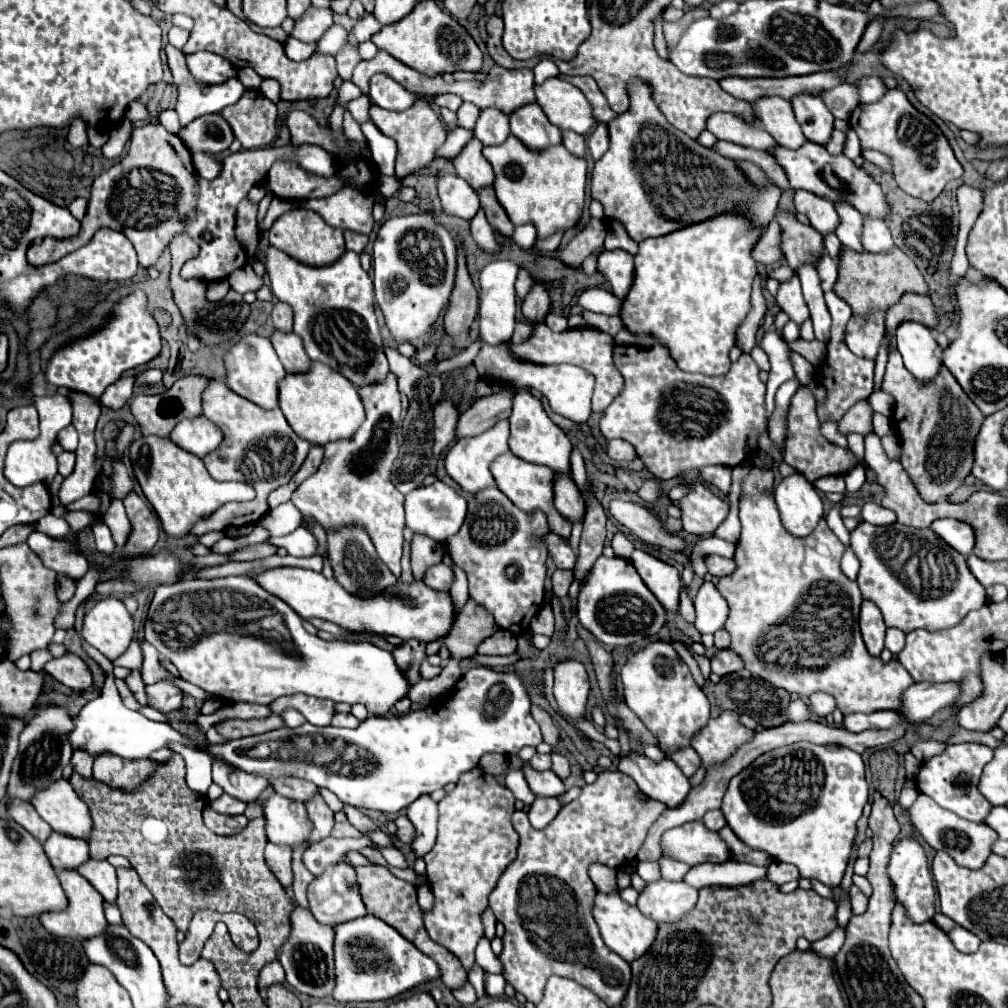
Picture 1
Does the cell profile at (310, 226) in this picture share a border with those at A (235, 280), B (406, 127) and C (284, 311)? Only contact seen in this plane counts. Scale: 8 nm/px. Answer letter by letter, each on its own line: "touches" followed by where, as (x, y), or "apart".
A: apart
B: apart
C: apart

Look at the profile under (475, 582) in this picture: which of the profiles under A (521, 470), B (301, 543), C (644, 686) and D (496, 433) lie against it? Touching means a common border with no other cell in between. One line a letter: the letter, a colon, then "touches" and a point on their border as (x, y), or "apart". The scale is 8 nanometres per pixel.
A: touches (521, 508)
B: apart
C: apart
D: touches (483, 488)

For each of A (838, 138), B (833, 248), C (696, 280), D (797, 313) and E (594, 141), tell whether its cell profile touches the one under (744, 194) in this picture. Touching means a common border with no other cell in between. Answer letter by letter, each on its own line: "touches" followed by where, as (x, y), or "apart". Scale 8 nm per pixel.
A: apart
B: apart
C: touches (707, 220)
D: apart
E: touches (608, 144)

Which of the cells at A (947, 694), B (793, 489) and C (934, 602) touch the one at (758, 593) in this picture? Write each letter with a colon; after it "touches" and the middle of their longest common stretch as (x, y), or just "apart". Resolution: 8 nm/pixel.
A: touches (901, 695)
B: touches (781, 519)
C: touches (859, 589)

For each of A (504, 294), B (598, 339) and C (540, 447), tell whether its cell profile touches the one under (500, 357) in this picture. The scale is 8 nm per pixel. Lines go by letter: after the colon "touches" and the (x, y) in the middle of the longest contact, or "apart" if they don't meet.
A: touches (494, 344)
B: touches (558, 363)
C: touches (522, 388)

